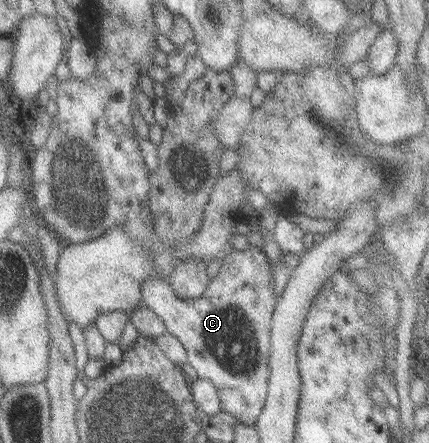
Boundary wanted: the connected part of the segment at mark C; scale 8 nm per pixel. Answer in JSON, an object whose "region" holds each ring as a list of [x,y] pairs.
{"region":[[[249,245],[242,250],[231,249],[219,262],[221,266],[217,274],[210,278],[197,299],[184,300],[176,296],[165,276],[149,276],[139,286],[140,304],[157,315],[166,333],[181,343],[186,363],[193,368],[197,378],[213,385],[220,401],[220,411],[232,415],[237,424],[251,426],[262,411],[267,392],[270,319],[277,295],[273,290],[268,259],[262,248]]]}

